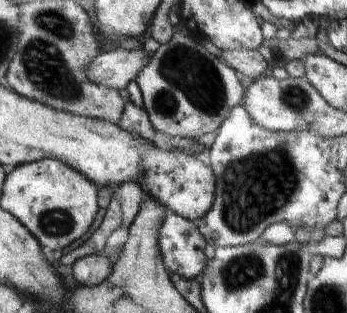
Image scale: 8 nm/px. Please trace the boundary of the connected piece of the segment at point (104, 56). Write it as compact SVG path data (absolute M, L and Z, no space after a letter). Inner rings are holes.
M144 44L138 50L126 50L123 47L116 50L104 51L89 65L87 77L100 86L105 86L111 89L120 90L126 88L129 82L135 80L138 73L150 62L152 54L144 49Z

